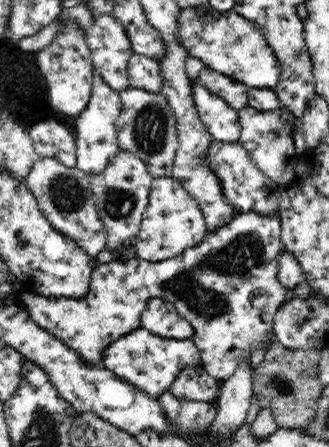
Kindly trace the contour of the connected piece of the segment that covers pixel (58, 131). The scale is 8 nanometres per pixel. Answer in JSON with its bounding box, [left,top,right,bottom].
[27,120,77,168]

